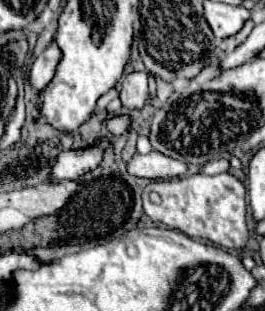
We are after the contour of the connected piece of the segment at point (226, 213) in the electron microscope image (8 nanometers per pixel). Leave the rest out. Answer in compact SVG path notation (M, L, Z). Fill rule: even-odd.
M220 173L220 175L192 175L184 179L166 179L166 181L154 181L144 187L142 201L144 201L144 211L152 221L160 221L170 229L178 229L186 233L192 239L206 239L214 243L216 247L224 249L244 249L248 241L248 227L246 227L246 189L244 185L230 173ZM156 191L160 195L160 203L150 201L150 193Z

